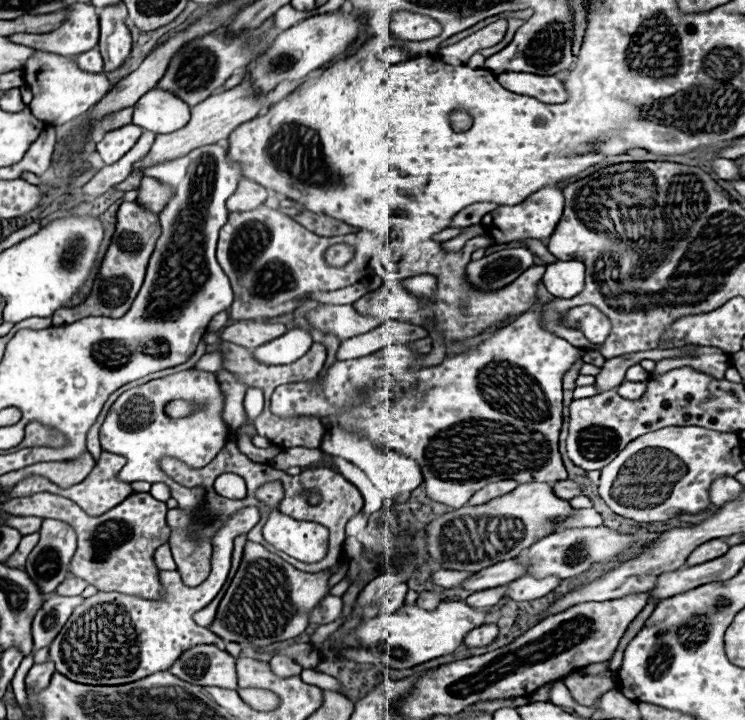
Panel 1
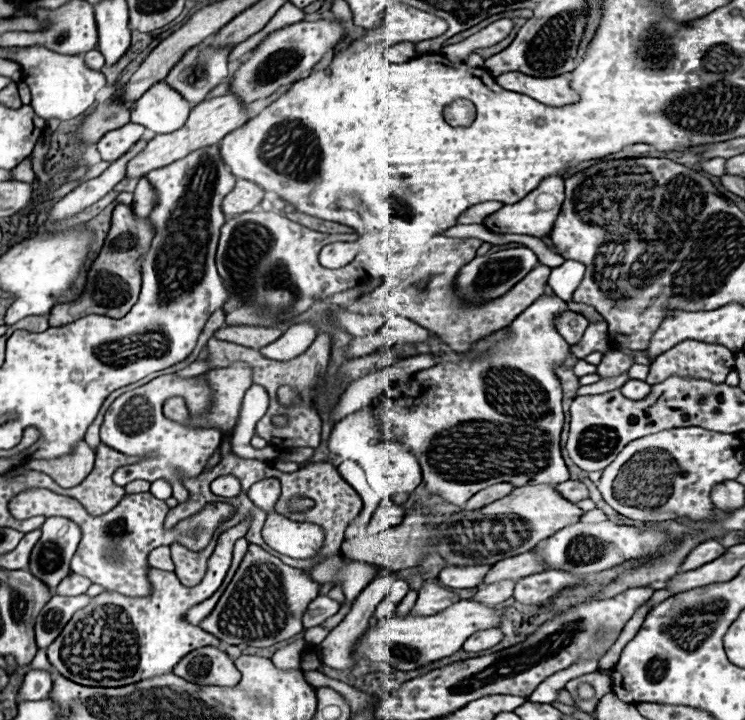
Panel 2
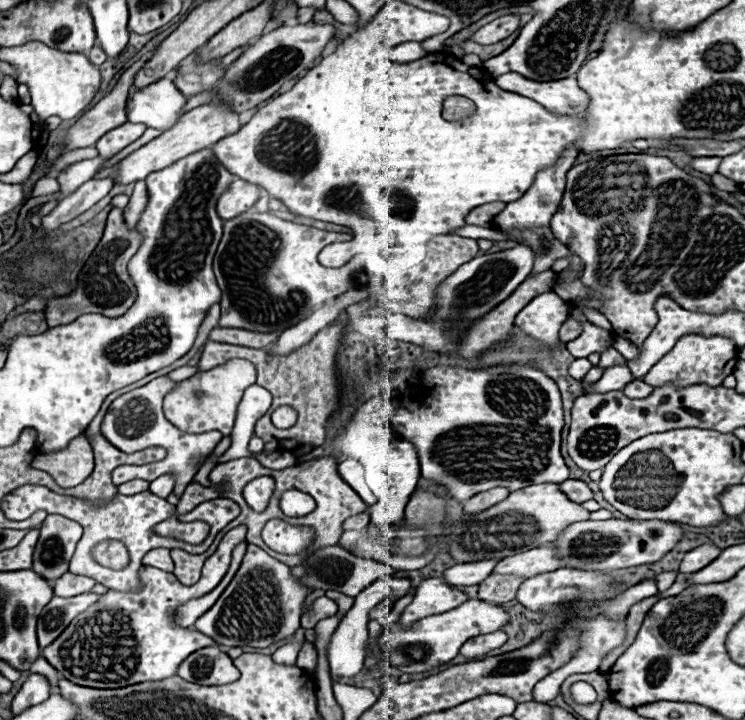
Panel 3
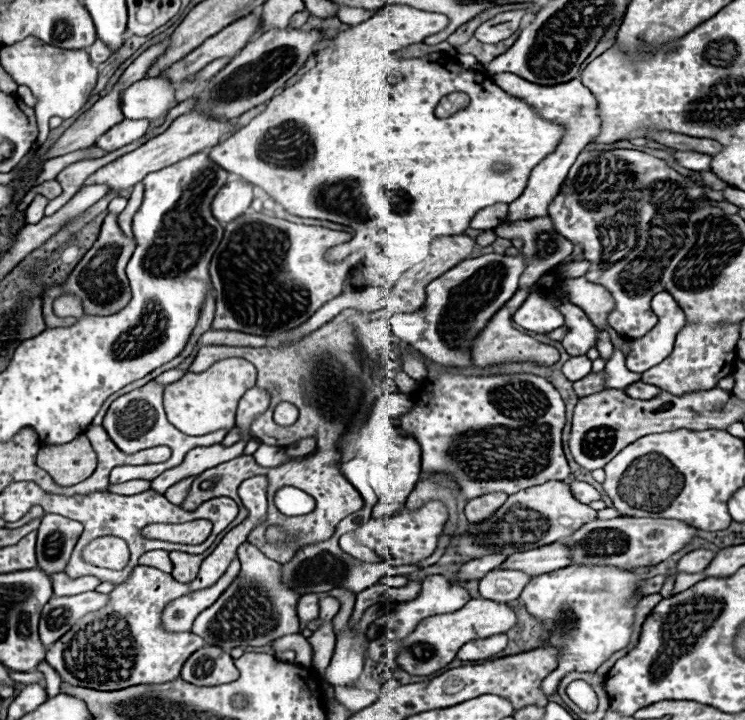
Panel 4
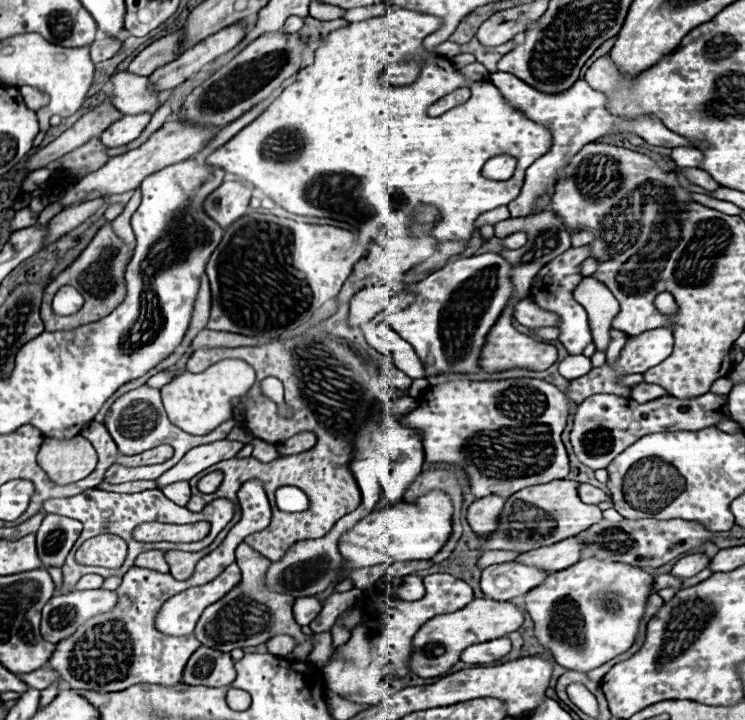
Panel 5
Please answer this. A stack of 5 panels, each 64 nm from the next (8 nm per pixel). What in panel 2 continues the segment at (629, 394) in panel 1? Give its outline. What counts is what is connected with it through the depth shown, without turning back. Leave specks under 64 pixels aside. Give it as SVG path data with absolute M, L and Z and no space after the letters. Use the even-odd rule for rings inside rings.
M628 380L628 382L620 388L620 392L622 392L624 396L628 396L630 400L642 400L642 398L650 392L650 384L646 384L646 382L642 382L642 380Z

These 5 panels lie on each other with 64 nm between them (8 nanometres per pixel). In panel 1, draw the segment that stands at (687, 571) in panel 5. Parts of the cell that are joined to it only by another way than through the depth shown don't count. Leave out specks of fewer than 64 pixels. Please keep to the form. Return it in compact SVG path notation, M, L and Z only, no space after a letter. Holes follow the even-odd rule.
M714 538L714 540L710 540L710 542L704 542L700 548L696 548L694 552L692 552L692 556L686 560L686 566L694 566L694 564L702 564L702 562L706 562L706 560L714 560L714 558L720 558L720 556L724 556L726 552L728 552L728 544L726 544L726 540L722 540L722 538Z

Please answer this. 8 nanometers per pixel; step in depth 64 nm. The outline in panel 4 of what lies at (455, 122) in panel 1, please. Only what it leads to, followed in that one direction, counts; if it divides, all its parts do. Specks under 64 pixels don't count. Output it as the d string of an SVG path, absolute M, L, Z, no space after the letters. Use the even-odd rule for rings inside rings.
M458 92L458 94L448 94L448 96L444 96L444 100L440 100L440 104L438 104L438 108L436 108L436 114L438 114L440 118L450 118L452 114L456 114L456 112L462 110L464 106L468 106L468 102L470 102L470 98L468 98L466 94L462 94L462 92Z

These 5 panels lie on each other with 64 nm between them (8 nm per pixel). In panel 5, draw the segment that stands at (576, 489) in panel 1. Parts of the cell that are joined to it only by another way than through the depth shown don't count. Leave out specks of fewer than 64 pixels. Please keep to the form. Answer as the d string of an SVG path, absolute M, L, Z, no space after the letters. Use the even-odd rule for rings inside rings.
M580 484L578 494L580 494L580 500L586 502L586 504L600 504L604 500L610 500L600 488L594 488L590 484Z

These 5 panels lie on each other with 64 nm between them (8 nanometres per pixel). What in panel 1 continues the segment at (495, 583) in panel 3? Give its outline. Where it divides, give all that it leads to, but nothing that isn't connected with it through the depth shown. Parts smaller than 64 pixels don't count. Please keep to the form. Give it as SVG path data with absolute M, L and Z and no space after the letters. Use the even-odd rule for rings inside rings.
M506 586L492 588L488 592L476 592L476 594L468 596L466 604L470 604L472 608L478 608L478 610L488 610L488 608L496 606L504 598L504 592L506 592Z

